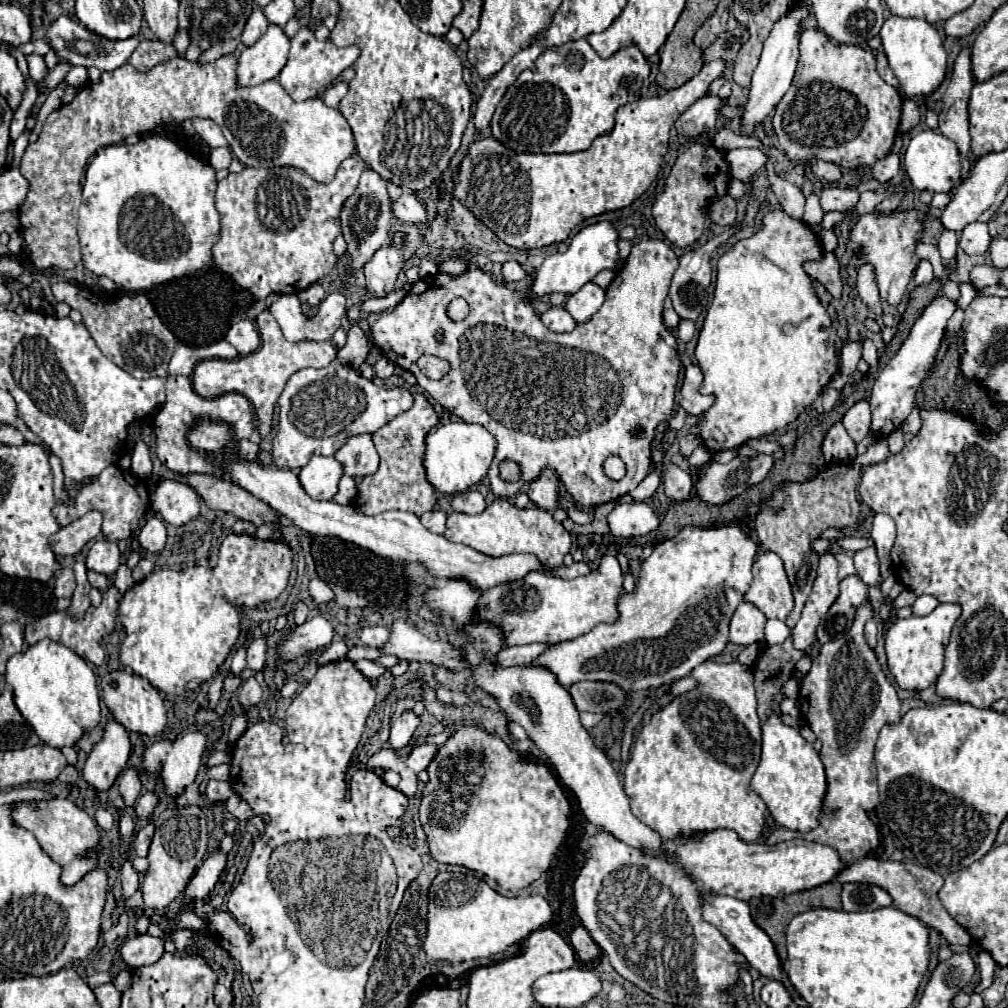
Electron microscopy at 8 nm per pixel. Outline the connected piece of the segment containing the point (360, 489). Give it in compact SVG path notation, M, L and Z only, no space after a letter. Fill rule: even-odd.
M415 394L415 402L407 412L399 414L373 434L373 444L379 452L381 462L377 472L365 476L357 486L357 498L355 498L357 512L365 516L377 516L387 510L405 510L415 512L415 516L421 516L425 512L435 510L437 490L427 480L423 456L425 456L425 436L437 422L439 418L433 406L427 402L427 398L423 394Z

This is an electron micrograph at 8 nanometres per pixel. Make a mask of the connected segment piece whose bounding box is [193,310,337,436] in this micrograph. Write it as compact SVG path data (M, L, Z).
M263 310L257 318L259 334L261 334L261 346L259 350L251 352L249 356L241 356L241 360L203 360L193 370L193 388L199 392L199 396L213 398L228 392L245 394L259 416L259 432L261 436L267 436L273 426L273 410L275 404L285 388L285 382L289 376L299 372L301 368L323 368L335 360L337 350L329 342L301 342L301 344L289 344L273 318L269 310Z

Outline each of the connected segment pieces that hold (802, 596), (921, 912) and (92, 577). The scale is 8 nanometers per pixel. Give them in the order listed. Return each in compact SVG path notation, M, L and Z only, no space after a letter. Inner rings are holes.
M831 464L823 472L819 472L817 478L803 482L803 484L783 484L779 490L773 492L771 500L763 506L761 514L757 516L757 534L761 540L761 546L765 550L775 552L783 564L785 572L793 590L795 608L787 616L787 626L795 628L799 614L811 594L811 586L817 572L817 556L811 552L811 542L819 538L819 534L825 528L855 528L859 526L861 504L857 500L857 482L861 472L853 468L851 464Z
M863 858L861 862L851 864L849 868L845 868L839 876L837 882L845 884L845 882L861 882L861 884L875 884L883 890L889 892L889 896L893 898L895 908L923 920L927 926L931 926L933 930L937 930L947 944L971 944L971 936L967 934L967 930L963 926L959 926L949 914L947 910L941 906L937 892L943 886L943 878L941 874L935 874L933 870L925 868L925 866L917 866L917 864L907 864L907 862L881 862L877 858Z
M89 570L87 576L89 576L89 584L91 584L93 588L97 588L97 590L101 590L101 592L105 592L105 590L109 588L109 580L107 580L105 574L99 574L99 572Z

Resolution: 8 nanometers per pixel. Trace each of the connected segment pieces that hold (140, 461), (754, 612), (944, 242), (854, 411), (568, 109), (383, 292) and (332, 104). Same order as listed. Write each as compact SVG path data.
M139 442L133 450L133 460L131 460L131 470L137 476L147 476L151 472L151 458L149 458L149 448L145 446L145 442Z
M741 602L729 624L729 642L741 646L763 642L765 622L767 618L753 604Z
M943 232L941 234L941 240L939 240L939 252L941 252L941 260L949 266L955 264L955 250L957 250L957 234L955 232Z
M865 400L857 402L843 416L843 426L855 444L859 444L869 434L869 424L871 424L871 410L869 410L869 404Z
M583 38L577 42L567 42L559 48L549 48L535 62L533 70L521 72L521 76L507 88L499 108L491 120L491 134L503 146L515 152L531 154L573 154L587 150L595 138L611 134L615 126L617 108L641 98L643 82L649 78L651 68L637 46L627 46L615 52L611 58L603 60L591 44Z
M387 244L379 248L373 256L373 260L365 266L365 278L367 278L367 292L381 298L393 292L399 284L399 274L405 268L403 248Z
M341 82L341 84L333 86L333 88L329 88L329 90L321 96L321 100L323 100L329 108L337 108L337 104L339 104L339 100L345 96L345 92L347 92L347 82Z

